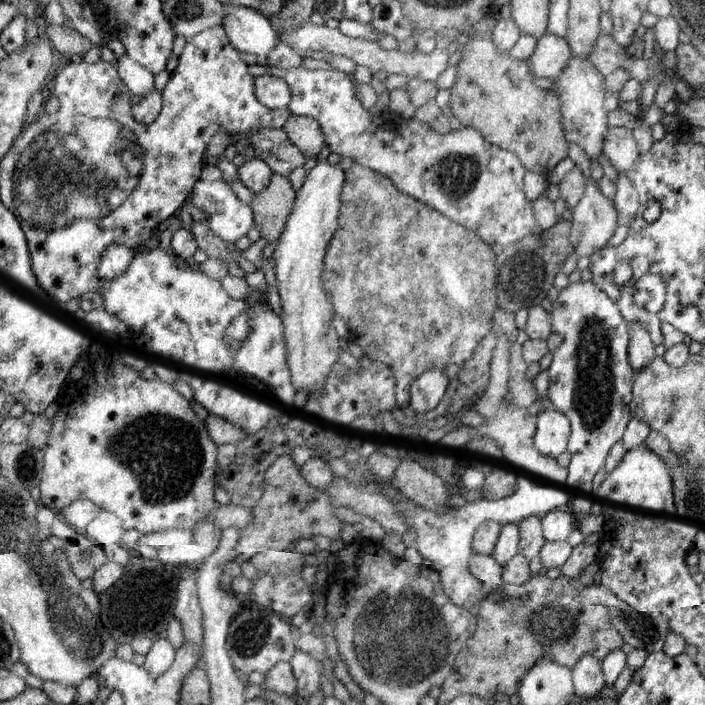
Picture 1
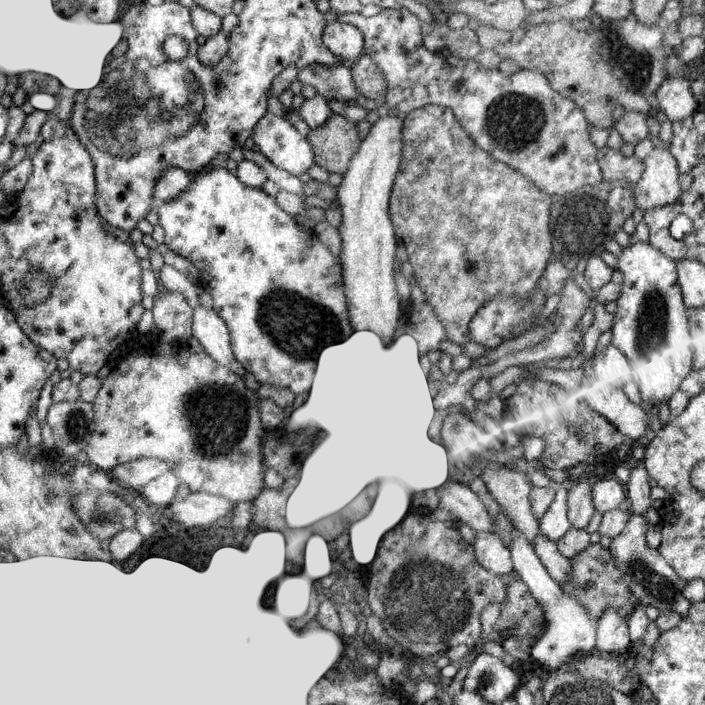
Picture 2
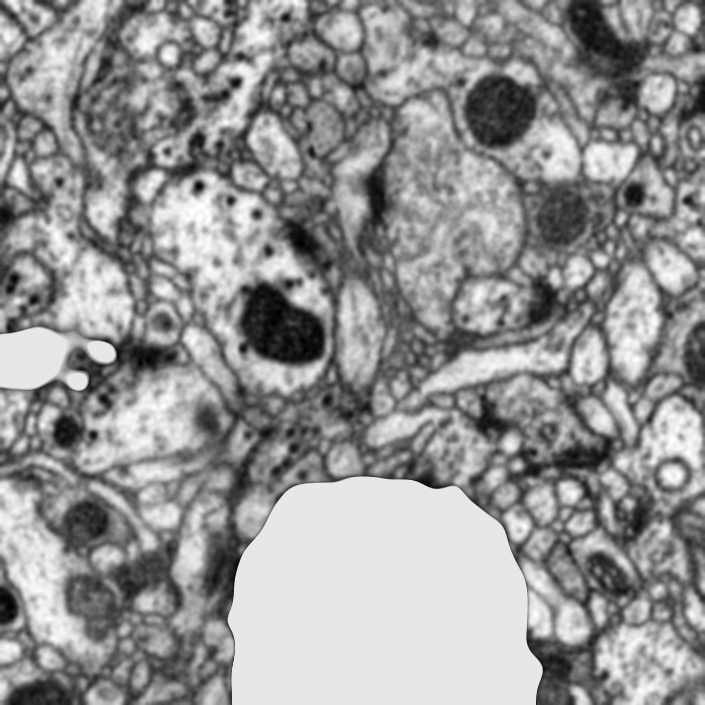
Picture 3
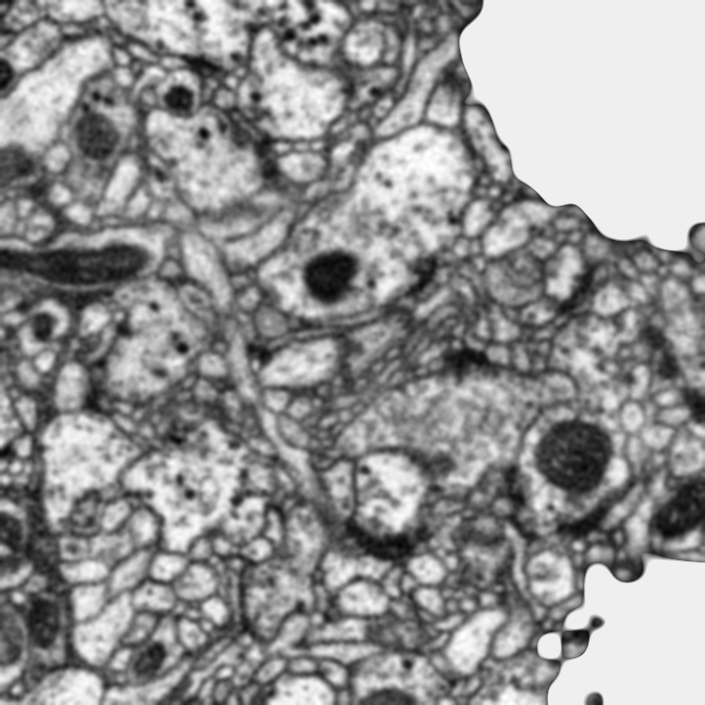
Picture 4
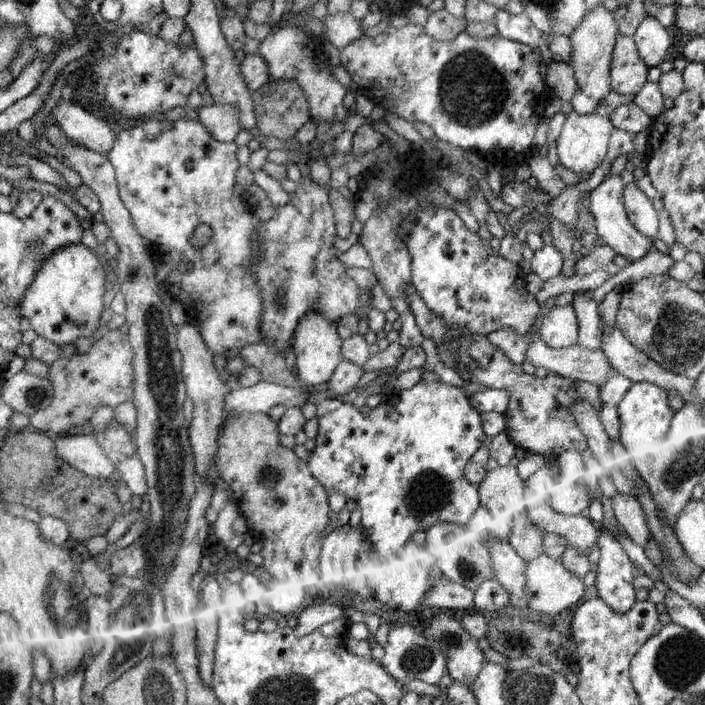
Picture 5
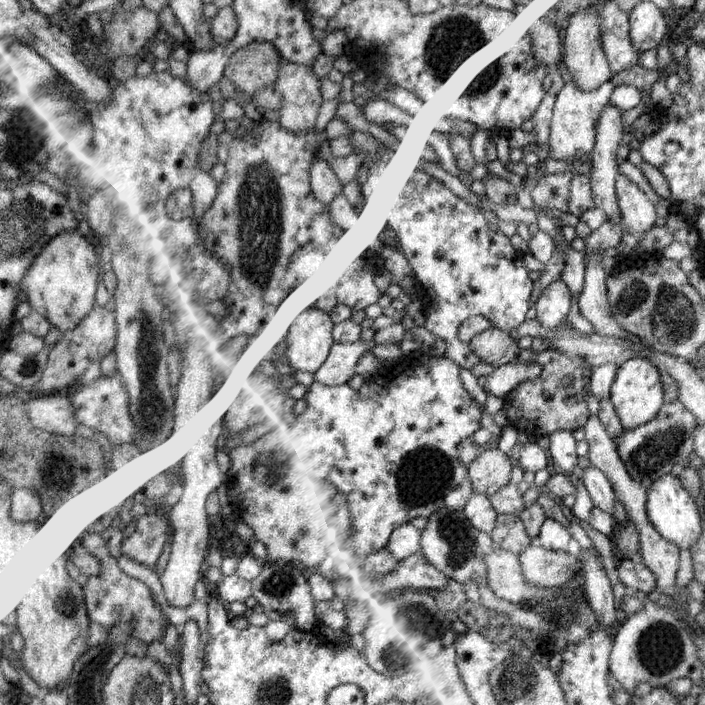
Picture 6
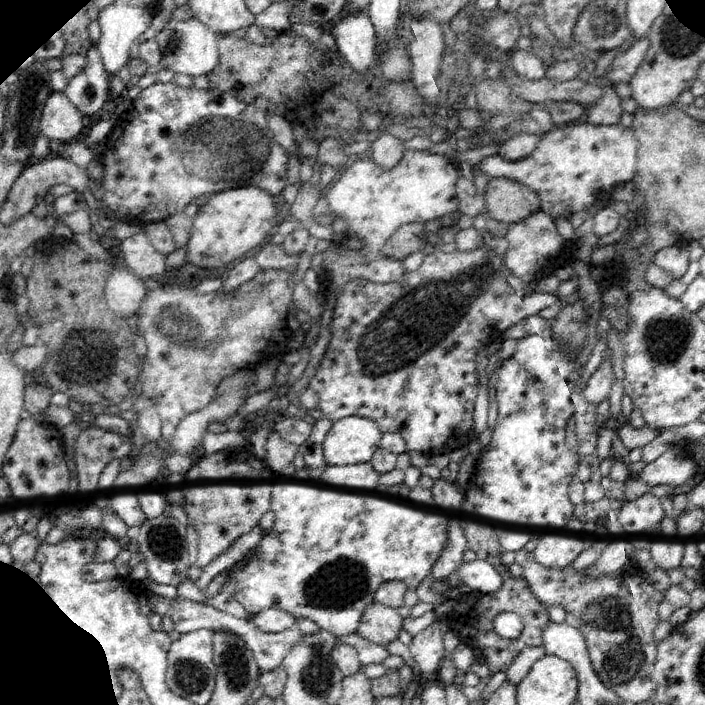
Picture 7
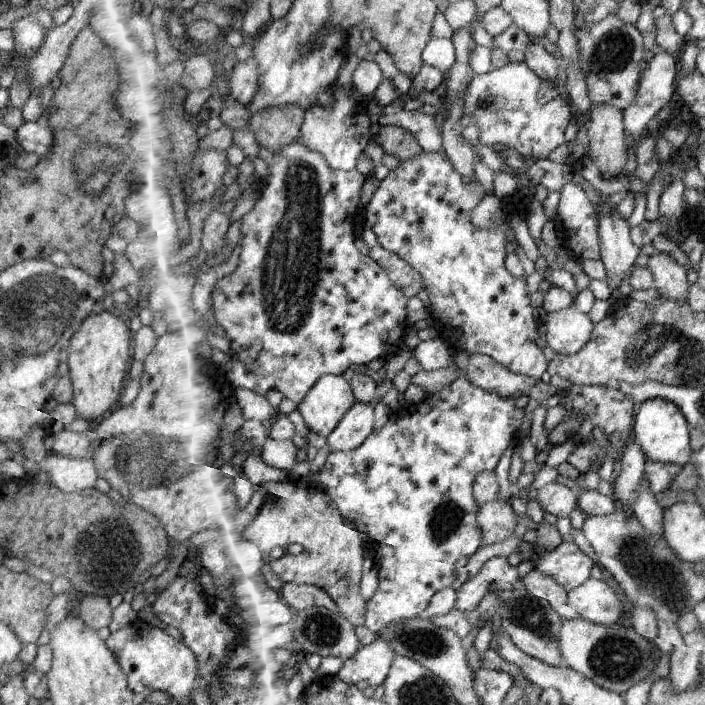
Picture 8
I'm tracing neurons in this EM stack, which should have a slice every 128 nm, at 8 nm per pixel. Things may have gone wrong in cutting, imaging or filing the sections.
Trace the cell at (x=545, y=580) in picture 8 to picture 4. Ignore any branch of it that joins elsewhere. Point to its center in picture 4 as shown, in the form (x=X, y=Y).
(x=157, y=599)

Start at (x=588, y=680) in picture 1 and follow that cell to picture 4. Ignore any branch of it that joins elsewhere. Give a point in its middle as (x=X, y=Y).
(x=95, y=642)

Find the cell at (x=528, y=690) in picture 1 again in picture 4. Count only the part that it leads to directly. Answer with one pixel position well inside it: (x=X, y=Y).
(x=85, y=602)

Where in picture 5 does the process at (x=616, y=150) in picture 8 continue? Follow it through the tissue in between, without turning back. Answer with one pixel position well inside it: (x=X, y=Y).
(x=594, y=41)

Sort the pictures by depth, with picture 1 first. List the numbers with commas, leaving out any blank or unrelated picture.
1, 2, 3, 4, 5, 6, 7, 8

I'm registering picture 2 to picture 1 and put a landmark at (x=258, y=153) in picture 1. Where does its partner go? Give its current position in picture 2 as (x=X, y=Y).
(x=324, y=93)

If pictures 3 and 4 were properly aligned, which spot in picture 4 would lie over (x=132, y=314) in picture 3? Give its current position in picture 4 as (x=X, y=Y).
(x=311, y=134)

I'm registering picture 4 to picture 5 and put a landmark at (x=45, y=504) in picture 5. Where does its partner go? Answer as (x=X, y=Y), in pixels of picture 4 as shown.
(x=73, y=137)

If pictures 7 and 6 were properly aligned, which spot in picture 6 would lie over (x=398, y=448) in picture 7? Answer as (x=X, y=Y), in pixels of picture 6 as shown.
(x=343, y=320)

